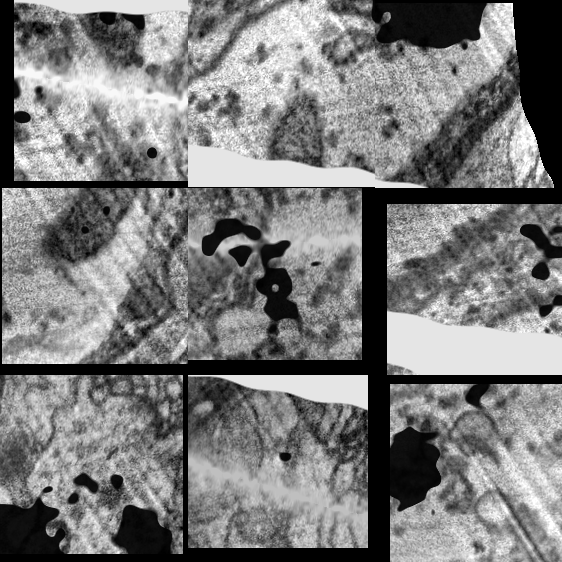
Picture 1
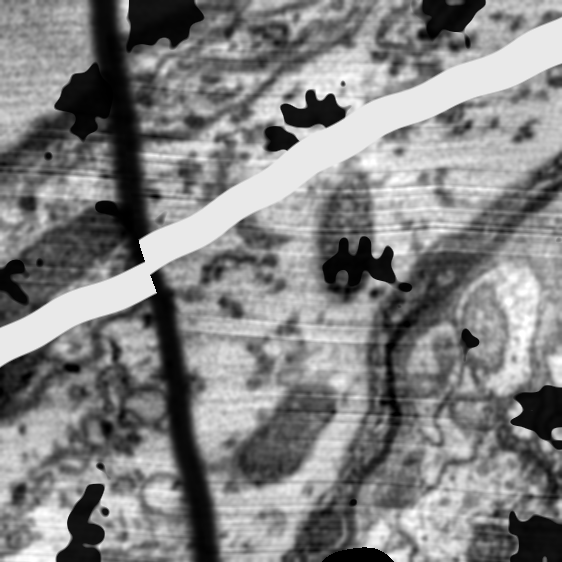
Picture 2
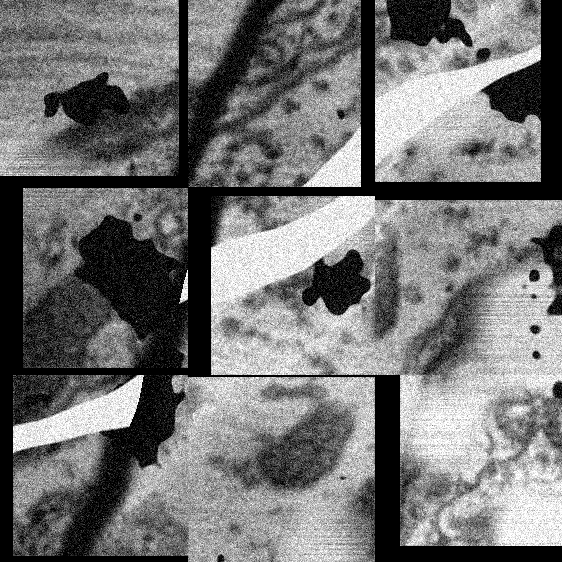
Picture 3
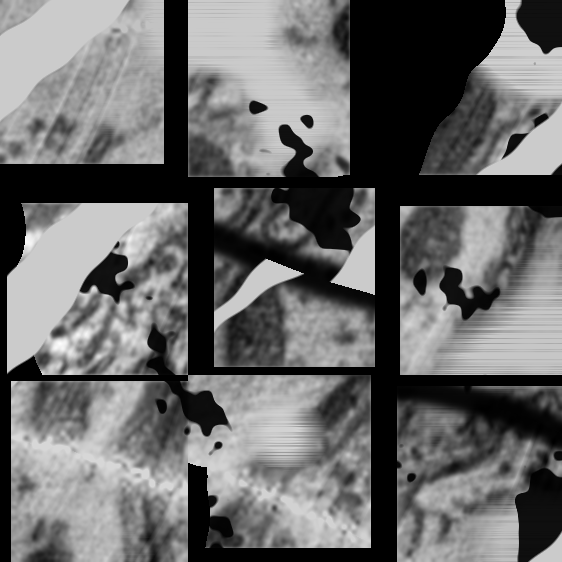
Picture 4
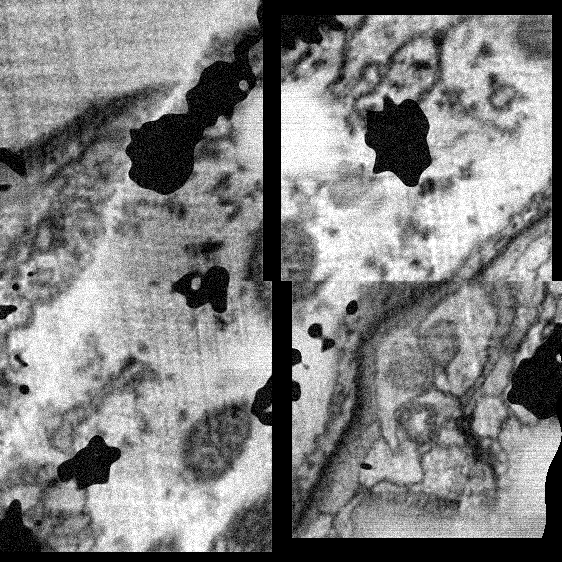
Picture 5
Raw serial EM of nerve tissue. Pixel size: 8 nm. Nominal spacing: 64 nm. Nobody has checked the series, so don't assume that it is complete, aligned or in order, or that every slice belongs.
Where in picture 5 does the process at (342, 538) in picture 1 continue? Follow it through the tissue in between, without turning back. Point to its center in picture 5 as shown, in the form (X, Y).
(515, 438)

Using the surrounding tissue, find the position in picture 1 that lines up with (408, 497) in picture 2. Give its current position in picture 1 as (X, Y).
(23, 460)

